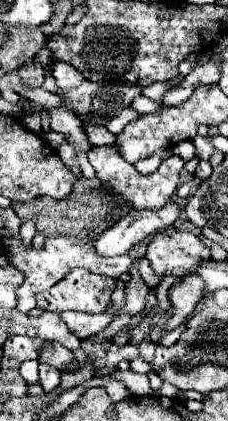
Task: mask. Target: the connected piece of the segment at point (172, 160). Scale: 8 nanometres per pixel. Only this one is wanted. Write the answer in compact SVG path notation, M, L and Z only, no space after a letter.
M97 146L89 150L89 162L95 170L97 170L97 176L99 180L111 184L111 188L115 190L115 194L125 202L125 206L133 206L135 210L143 210L143 208L149 208L149 210L157 210L161 206L165 206L165 202L169 202L169 198L173 196L173 192L177 190L177 184L179 184L179 174L185 166L185 160L181 156L169 156L167 160L161 162L161 166L153 172L153 174L147 174L143 176L141 172L135 170L133 164L127 164L121 154L109 146Z

